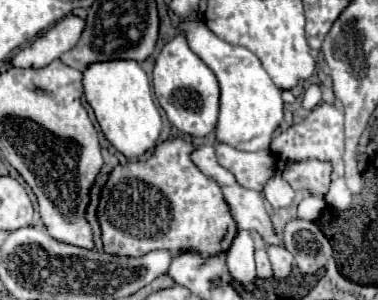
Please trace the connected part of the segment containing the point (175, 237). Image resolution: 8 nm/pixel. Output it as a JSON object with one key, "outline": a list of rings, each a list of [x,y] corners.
{"outline":[[[173,136],[159,142],[151,158],[113,168],[99,202],[101,238],[107,254],[145,256],[151,250],[167,250],[173,258],[183,252],[211,258],[227,252],[237,234],[237,224],[223,200],[219,184],[193,164],[193,150],[193,142]]]}

